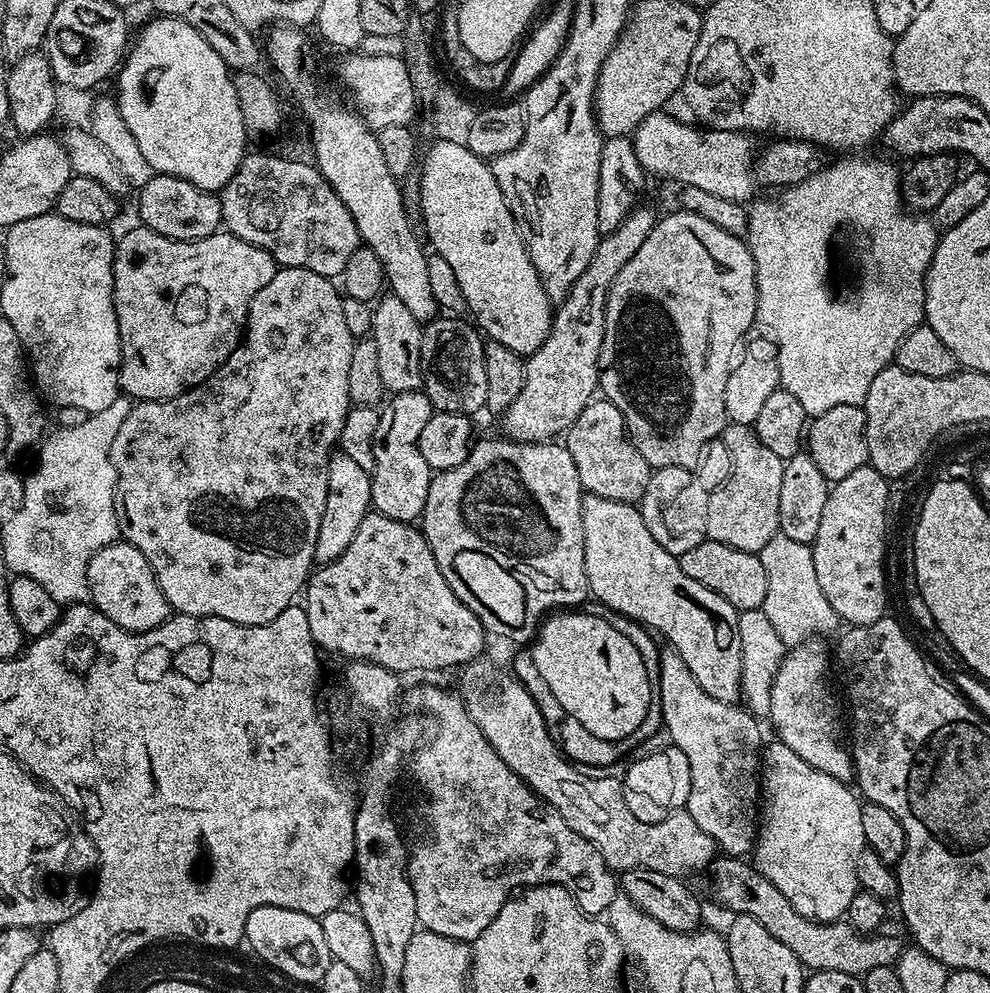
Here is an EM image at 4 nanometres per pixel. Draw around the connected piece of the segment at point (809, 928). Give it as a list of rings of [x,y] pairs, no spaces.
[[[727,854],[721,855],[712,861],[707,876],[709,882],[712,883],[712,896],[722,907],[729,908],[729,913],[732,914],[758,918],[758,922],[762,922],[762,926],[766,926],[766,930],[770,930],[770,934],[774,934],[774,938],[778,938],[778,942],[783,942],[800,959],[805,969],[812,972],[841,972],[842,974],[863,977],[864,973],[874,970],[874,966],[895,965],[905,950],[905,937],[903,935],[900,937],[896,932],[877,930],[871,934],[858,935],[856,929],[847,922],[821,924],[819,920],[811,920],[808,916],[804,916],[796,910],[795,904],[786,902],[786,894],[782,894],[772,882],[756,869],[755,863],[749,862],[747,859]]]

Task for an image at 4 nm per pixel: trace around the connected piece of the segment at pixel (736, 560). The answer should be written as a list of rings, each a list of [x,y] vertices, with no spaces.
[[[705,539],[678,559],[687,576],[694,578],[694,582],[702,582],[702,586],[722,594],[722,598],[726,598],[726,602],[730,602],[730,606],[734,606],[737,612],[762,608],[766,600],[767,582],[765,567],[757,553],[734,550],[722,542]]]

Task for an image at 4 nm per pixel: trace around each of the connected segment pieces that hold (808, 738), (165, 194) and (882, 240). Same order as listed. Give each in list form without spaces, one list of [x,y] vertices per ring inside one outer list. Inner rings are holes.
[[[820,638],[807,640],[785,655],[770,690],[767,719],[776,727],[775,739],[790,746],[802,762],[810,762],[814,770],[822,770],[822,774],[830,774],[830,778],[848,782],[854,776],[852,754],[849,745],[840,741],[840,708],[835,694],[828,692],[830,648],[823,642]]]
[[[153,175],[152,180],[142,185],[139,192],[139,223],[171,240],[201,240],[212,236],[224,219],[217,193],[202,190],[177,176]]]
[[[848,156],[845,160],[838,161],[837,164],[823,165],[803,181],[783,189],[779,193],[780,200],[768,198],[756,203],[750,210],[746,243],[755,262],[757,323],[761,329],[771,334],[776,343],[779,352],[780,386],[802,403],[804,413],[809,417],[820,416],[826,410],[834,409],[835,406],[863,405],[865,396],[870,390],[870,383],[874,382],[874,378],[884,368],[893,363],[897,348],[904,335],[924,320],[924,305],[922,303],[924,277],[928,270],[928,263],[932,260],[932,251],[936,249],[938,234],[929,219],[915,216],[911,211],[906,210],[906,205],[900,194],[901,175],[901,169],[899,167],[896,169],[888,160],[867,160],[864,156]],[[844,222],[848,222],[854,228],[854,232],[858,232],[858,234],[872,234],[872,244],[876,244],[876,270],[874,270],[874,264],[868,262],[868,270],[864,276],[864,293],[845,289],[842,294],[835,294],[827,286],[828,276],[830,277],[833,267],[834,238],[838,226],[842,226]]]

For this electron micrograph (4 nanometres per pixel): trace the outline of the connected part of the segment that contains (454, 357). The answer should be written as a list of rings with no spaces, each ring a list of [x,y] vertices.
[[[437,318],[423,325],[420,379],[435,411],[471,417],[486,402],[486,340],[471,323],[464,322],[460,318]]]

